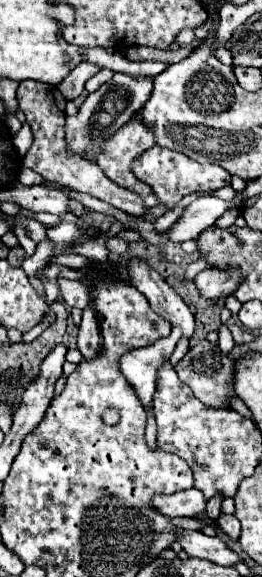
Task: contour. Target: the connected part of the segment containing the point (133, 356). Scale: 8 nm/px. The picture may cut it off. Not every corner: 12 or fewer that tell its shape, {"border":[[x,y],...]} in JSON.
{"border":[[181,332],[127,352],[121,372],[147,410],[147,442],[155,444],[151,398],[159,368],[173,354]]}

